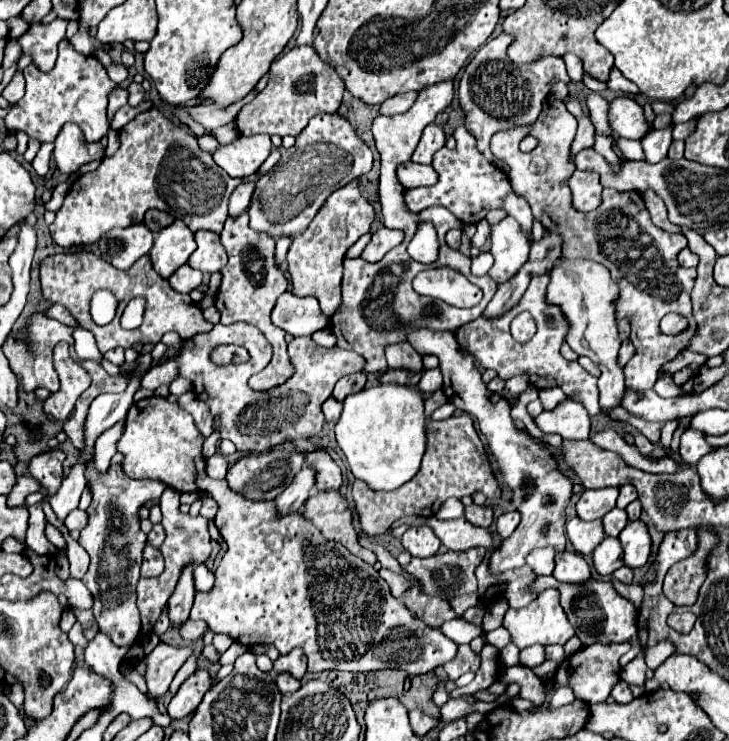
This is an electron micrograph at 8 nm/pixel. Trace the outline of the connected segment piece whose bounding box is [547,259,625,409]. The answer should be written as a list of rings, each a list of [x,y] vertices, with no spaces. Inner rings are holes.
[[[567,261],[559,267],[555,267],[551,273],[551,281],[547,287],[547,301],[555,303],[563,309],[565,317],[569,319],[569,333],[567,343],[577,355],[587,355],[599,369],[599,405],[603,409],[615,409],[621,405],[625,395],[625,383],[623,383],[623,369],[617,365],[617,353],[621,339],[617,335],[617,321],[611,301],[617,297],[619,287],[609,277],[607,267],[593,263],[593,261]]]

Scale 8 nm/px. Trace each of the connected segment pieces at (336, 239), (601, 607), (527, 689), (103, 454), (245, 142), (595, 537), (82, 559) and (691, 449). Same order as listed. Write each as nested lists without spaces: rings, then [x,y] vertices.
[[[351,181],[345,187],[331,193],[325,205],[319,209],[315,219],[309,223],[307,233],[301,233],[293,239],[287,253],[291,293],[295,295],[313,295],[325,317],[333,317],[335,309],[341,307],[341,263],[347,249],[365,233],[369,233],[373,223],[373,207],[361,195],[359,183]]]
[[[535,577],[535,581],[529,585],[533,591],[539,591],[539,585],[549,585],[559,589],[561,593],[561,607],[565,609],[569,623],[575,629],[575,635],[581,639],[581,643],[593,645],[593,643],[623,643],[629,641],[637,633],[635,617],[637,609],[631,601],[615,593],[611,583],[605,581],[595,581],[591,579],[587,585],[559,585],[555,577]]]
[[[503,667],[499,673],[501,683],[517,683],[519,697],[531,701],[533,705],[541,705],[547,699],[547,685],[541,677],[537,677],[529,667]]]
[[[125,421],[115,423],[111,429],[107,429],[107,431],[95,441],[93,465],[95,465],[95,469],[97,469],[99,473],[105,473],[105,471],[107,471],[111,457],[117,453],[115,443],[119,441],[119,437],[121,437],[121,433],[123,433],[123,425],[125,425]]]
[[[255,135],[255,137],[237,137],[229,145],[217,147],[213,153],[215,163],[231,177],[247,177],[259,169],[259,165],[271,153],[271,139],[269,135]]]
[[[573,517],[567,523],[567,537],[571,539],[575,551],[579,551],[581,555],[589,555],[603,541],[605,533],[599,519],[587,523],[587,521],[581,521],[579,517]]]
[[[67,537],[67,559],[69,559],[69,565],[71,565],[71,575],[75,579],[81,579],[87,573],[87,569],[89,569],[89,555],[71,537]]]
[[[689,429],[681,435],[681,459],[689,465],[695,465],[695,461],[699,461],[699,457],[703,457],[703,453],[709,453],[711,449],[713,447],[705,443],[703,433],[693,433]]]

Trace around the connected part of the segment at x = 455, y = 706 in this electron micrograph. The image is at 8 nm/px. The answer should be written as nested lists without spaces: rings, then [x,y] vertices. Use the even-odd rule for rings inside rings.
[[[459,697],[459,699],[449,699],[445,705],[439,707],[441,719],[447,721],[447,723],[449,723],[449,721],[457,721],[457,719],[465,717],[465,715],[471,713],[471,711],[473,711],[471,703],[469,703],[467,699],[463,699],[463,697]]]

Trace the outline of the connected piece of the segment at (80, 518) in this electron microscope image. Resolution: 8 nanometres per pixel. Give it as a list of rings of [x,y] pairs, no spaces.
[[[77,508],[71,511],[64,521],[69,531],[81,531],[87,525],[87,513]]]

